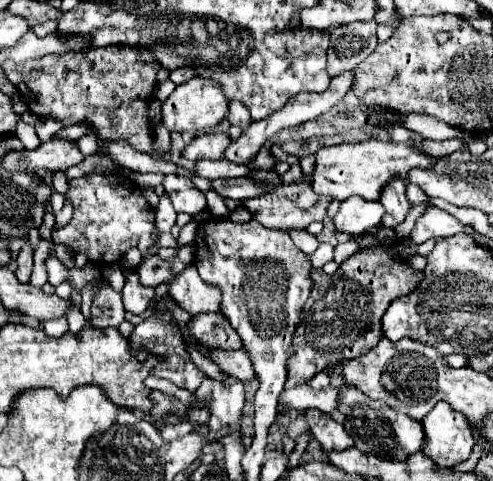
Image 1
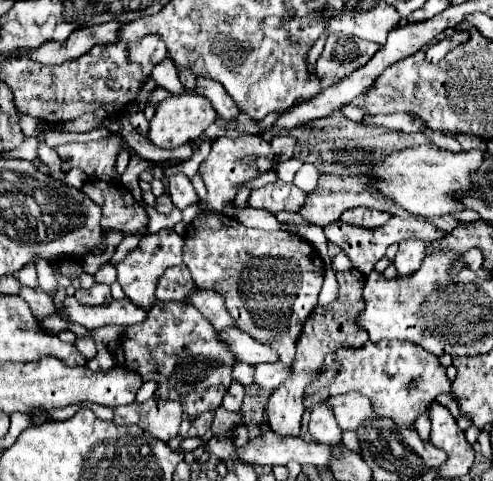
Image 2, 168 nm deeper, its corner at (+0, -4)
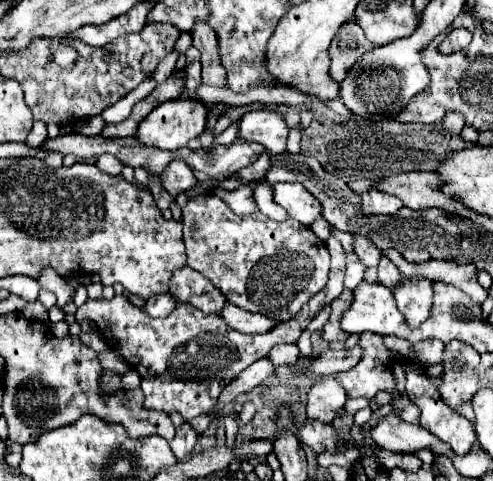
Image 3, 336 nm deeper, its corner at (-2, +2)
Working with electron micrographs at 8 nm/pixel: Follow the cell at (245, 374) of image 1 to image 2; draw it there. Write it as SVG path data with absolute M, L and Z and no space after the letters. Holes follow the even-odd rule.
M262 363L254 367L254 383L258 383L262 389L274 391L286 381L286 367L282 363Z

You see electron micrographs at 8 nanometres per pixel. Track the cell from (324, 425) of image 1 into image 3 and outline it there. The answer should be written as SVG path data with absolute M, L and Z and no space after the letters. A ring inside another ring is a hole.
M322 377L308 391L306 411L310 419L330 423L336 417L336 409L340 409L344 403L346 403L344 387L332 377Z

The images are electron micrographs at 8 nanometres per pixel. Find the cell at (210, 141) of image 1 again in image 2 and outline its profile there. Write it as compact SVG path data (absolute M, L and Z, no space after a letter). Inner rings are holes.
M226 131L224 137L218 137L212 141L212 149L208 153L208 159L202 161L198 173L204 181L204 185L207 189L206 199L202 201L202 207L206 211L214 211L214 213L222 213L224 207L228 207L234 197L236 197L236 187L244 181L250 181L258 175L262 175L264 171L272 169L274 167L274 153L272 153L272 147L270 147L270 141L266 141L262 135L248 135L248 133L236 133L236 131ZM250 153L256 153L258 159L250 165L242 165L238 163L238 159L242 159L244 155L250 155Z

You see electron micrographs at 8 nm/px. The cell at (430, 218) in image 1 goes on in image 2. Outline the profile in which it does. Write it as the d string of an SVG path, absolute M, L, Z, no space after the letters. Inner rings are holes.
M392 217L390 223L386 223L386 225L382 225L382 227L376 227L376 229L352 227L352 225L348 225L348 223L338 221L338 223L330 223L330 225L323 227L323 231L326 239L332 241L332 243L336 243L336 245L340 245L342 251L350 257L354 269L358 269L358 271L364 273L364 275L368 275L368 273L374 269L374 263L384 257L386 247L392 245L392 243L400 243L402 239L406 239L406 237L410 237L410 235L416 237L416 239L420 239L420 241L432 243L432 241L444 239L444 235L446 235L442 229L434 227L430 221L426 221L426 219L414 219L414 217L412 217L412 219Z

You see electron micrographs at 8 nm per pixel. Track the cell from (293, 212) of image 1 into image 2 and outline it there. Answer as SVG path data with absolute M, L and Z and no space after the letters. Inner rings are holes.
M322 173L318 177L318 185L316 189L310 193L310 201L302 205L302 211L298 211L302 215L302 219L306 223L312 223L312 225L328 225L328 223L334 223L340 219L342 211L350 209L350 207L372 207L372 209L380 209L380 211L386 211L390 215L396 215L400 209L390 203L388 199L384 199L380 193L374 193L370 191L368 187L364 187L364 179L362 177L342 177L342 175L328 175L328 173Z

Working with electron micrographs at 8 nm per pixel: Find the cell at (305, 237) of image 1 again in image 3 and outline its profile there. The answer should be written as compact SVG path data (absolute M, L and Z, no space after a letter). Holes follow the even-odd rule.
M244 185L236 191L224 191L224 189L216 189L216 193L228 203L228 207L236 213L236 215L250 215L254 213L258 207L254 203L254 197L252 197L252 187Z

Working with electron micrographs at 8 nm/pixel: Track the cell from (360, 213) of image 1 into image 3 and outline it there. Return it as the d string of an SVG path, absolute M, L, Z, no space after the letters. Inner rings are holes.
M376 189L362 195L362 211L366 215L396 215L398 209L402 209L402 207L404 205L398 197L380 193Z

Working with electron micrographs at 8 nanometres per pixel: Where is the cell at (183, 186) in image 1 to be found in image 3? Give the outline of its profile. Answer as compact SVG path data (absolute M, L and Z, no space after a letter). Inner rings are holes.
M172 161L172 163L164 169L164 173L160 173L160 179L162 179L164 189L166 189L172 197L176 197L176 195L182 193L182 191L192 189L192 187L198 183L196 177L194 177L194 173L192 173L192 169L188 169L188 165L186 165L184 161Z

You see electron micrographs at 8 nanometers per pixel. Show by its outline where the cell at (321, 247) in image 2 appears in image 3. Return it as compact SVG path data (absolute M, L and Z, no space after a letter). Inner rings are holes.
M336 237L326 241L330 251L330 277L322 293L316 293L290 321L278 325L262 335L244 335L236 333L226 325L218 315L204 315L192 305L180 303L176 311L164 319L152 319L144 309L134 307L124 295L114 295L108 299L88 299L76 311L76 321L90 321L98 327L100 335L112 351L116 351L138 375L142 377L140 389L144 391L144 407L164 413L180 413L184 421L190 421L198 415L208 413L222 389L248 365L268 357L270 349L280 343L296 343L302 331L308 329L310 321L342 293L342 281L346 271L346 253Z

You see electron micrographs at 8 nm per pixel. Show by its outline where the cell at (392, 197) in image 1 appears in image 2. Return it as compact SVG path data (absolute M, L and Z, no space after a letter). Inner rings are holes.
M420 239L402 241L400 243L400 249L396 253L396 259L394 259L394 265L396 265L400 277L406 277L406 275L418 271L424 255L426 255L424 241L420 241Z

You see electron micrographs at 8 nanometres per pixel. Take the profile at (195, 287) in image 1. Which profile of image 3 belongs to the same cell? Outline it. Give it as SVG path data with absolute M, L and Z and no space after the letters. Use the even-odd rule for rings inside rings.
M228 303L224 307L220 317L224 317L224 321L232 329L236 329L240 333L248 333L248 335L252 335L252 333L266 333L266 331L270 331L270 329L274 329L278 325L278 321L274 321L274 319L270 319L266 315L250 313L250 311L240 309L240 307L232 305L232 303Z

